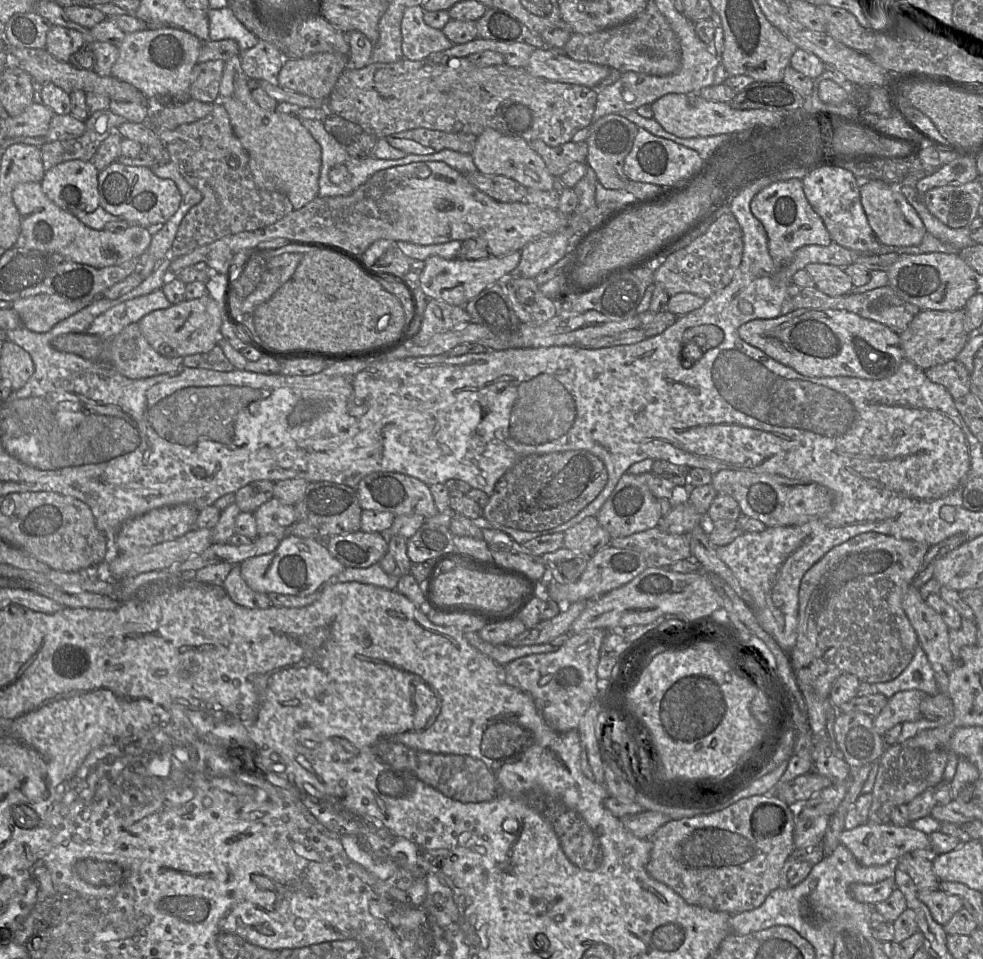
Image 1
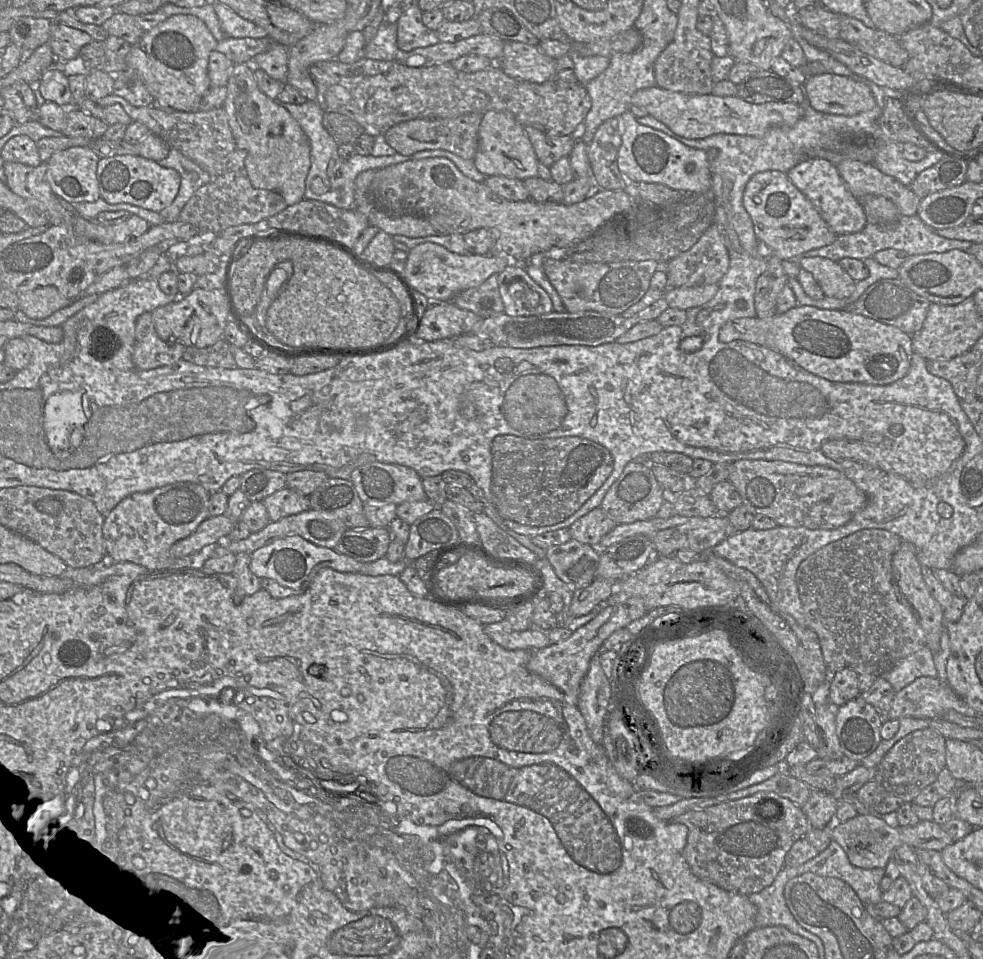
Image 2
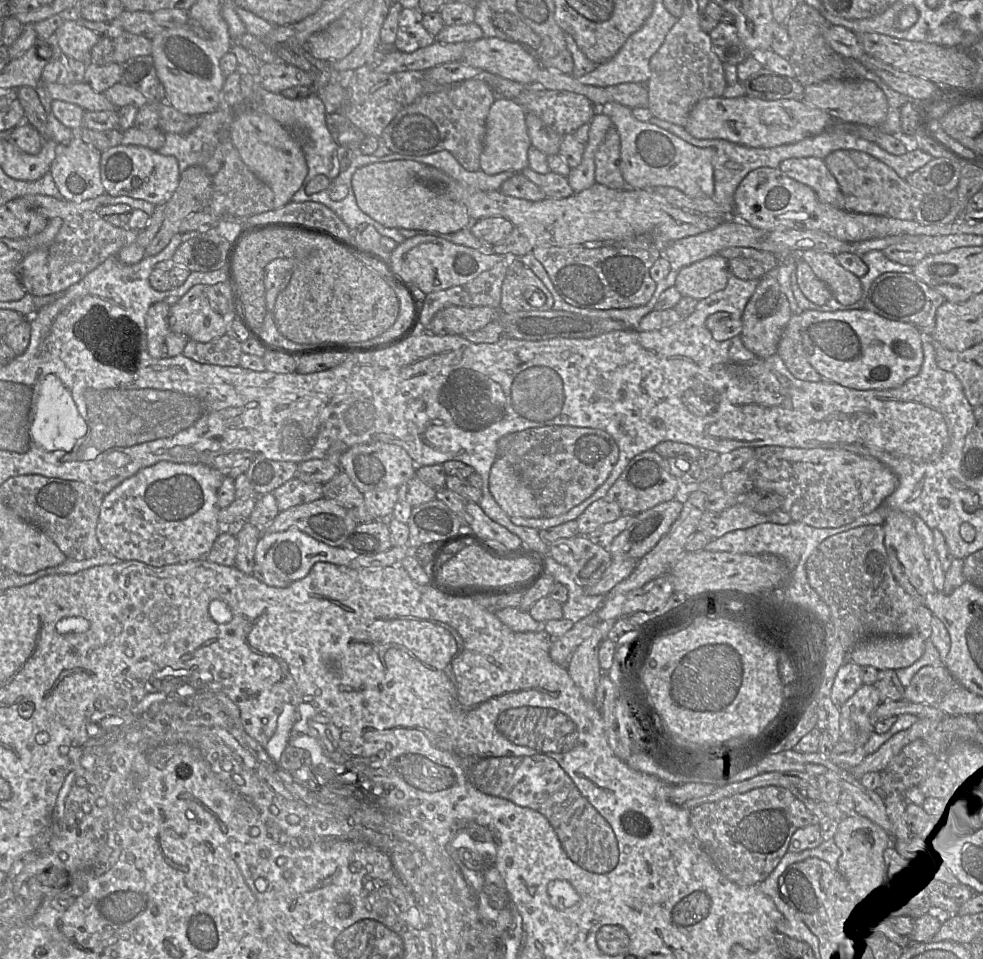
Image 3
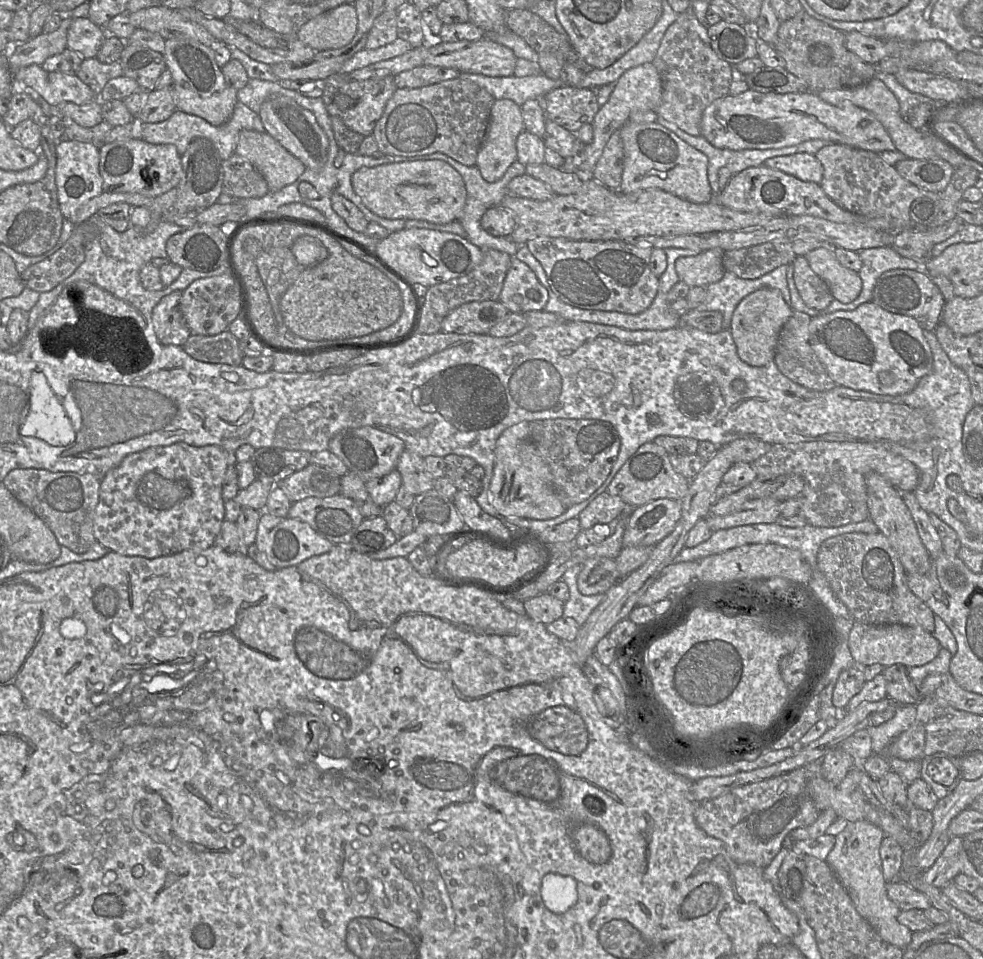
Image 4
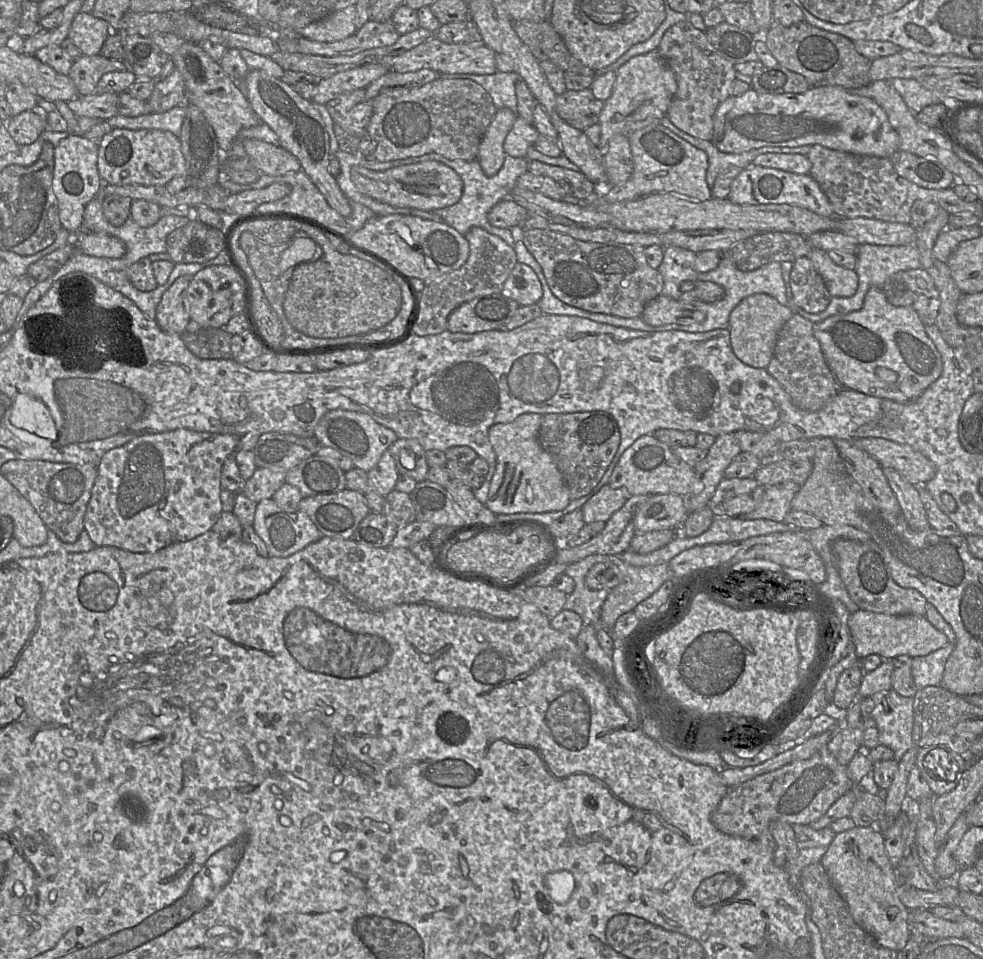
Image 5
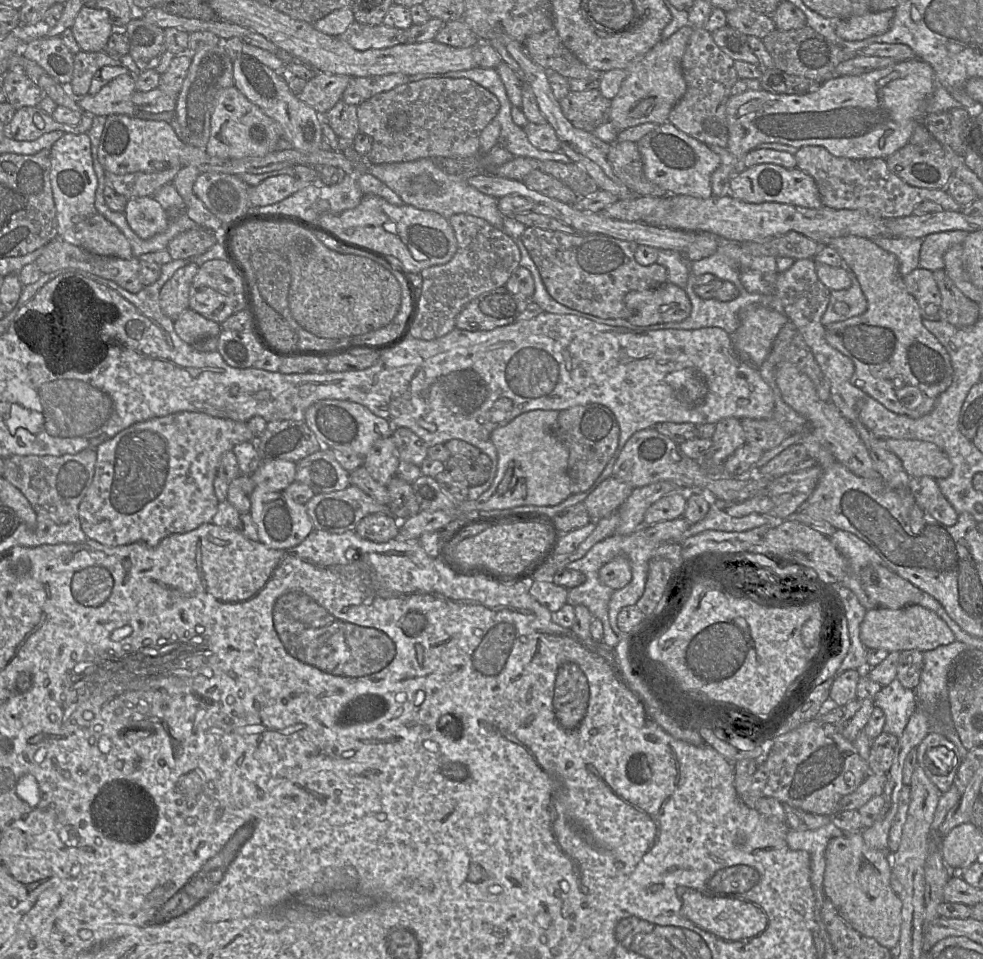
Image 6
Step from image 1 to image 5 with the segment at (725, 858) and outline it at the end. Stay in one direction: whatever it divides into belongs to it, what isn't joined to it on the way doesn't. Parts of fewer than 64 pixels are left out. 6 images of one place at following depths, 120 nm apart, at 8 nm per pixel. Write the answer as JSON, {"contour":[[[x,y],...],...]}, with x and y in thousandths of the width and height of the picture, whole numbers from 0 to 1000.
{"contour":[[[837,778],[820,792],[812,792],[789,803],[774,807],[768,811],[744,821],[723,850],[723,856],[733,868],[768,875],[780,873],[785,857],[799,856],[806,860],[823,860],[837,851],[845,839],[858,828],[871,821],[862,808],[862,799],[856,798],[844,785],[841,778]]]}

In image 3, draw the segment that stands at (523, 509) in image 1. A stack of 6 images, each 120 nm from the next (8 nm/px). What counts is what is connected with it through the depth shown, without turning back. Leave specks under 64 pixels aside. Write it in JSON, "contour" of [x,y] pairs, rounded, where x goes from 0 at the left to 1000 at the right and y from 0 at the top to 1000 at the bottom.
{"contour":[[[561,443],[512,455],[507,460],[507,475],[515,479],[530,503],[541,512],[552,540],[560,540],[576,536],[617,501],[629,481],[630,466],[611,447]]]}

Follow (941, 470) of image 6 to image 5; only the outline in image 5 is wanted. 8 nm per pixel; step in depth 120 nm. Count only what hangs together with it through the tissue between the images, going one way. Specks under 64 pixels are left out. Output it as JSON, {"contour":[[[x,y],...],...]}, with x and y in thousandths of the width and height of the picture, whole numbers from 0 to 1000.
{"contour":[[[892,456],[870,457],[867,462],[887,475],[897,488],[911,490],[930,507],[941,505],[952,494],[951,484],[923,463]]]}

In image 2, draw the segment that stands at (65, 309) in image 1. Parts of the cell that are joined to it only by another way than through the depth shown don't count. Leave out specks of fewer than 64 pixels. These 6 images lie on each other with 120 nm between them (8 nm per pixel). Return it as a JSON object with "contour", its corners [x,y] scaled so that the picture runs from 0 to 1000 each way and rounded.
{"contour":[[[45,298],[18,307],[17,323],[31,333],[46,333],[69,319],[71,313],[54,298]]]}

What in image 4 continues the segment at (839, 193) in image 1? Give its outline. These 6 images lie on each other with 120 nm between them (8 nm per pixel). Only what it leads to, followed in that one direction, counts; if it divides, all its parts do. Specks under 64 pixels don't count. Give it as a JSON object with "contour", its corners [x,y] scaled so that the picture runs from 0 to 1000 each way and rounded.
{"contour":[[[810,160],[802,163],[782,165],[778,168],[777,172],[806,182],[818,190],[834,192],[837,186],[835,169],[829,162],[822,160]]]}

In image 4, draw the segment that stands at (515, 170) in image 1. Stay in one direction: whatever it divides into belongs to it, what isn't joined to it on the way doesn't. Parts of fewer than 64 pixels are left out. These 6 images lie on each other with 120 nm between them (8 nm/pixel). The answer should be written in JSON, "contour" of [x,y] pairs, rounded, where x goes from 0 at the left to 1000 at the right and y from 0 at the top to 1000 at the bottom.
{"contour":[[[519,103],[504,104],[491,149],[486,157],[484,173],[495,190],[505,190],[512,185],[518,173],[526,168],[525,146],[533,136],[530,112]]]}

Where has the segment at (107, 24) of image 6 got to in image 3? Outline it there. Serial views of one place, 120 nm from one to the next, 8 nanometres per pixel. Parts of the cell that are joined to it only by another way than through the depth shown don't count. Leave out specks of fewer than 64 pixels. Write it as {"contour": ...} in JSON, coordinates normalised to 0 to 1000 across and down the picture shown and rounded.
{"contour":[[[66,20],[56,36],[65,63],[74,60],[86,66],[91,65],[93,51],[103,40],[96,32],[73,20]]]}

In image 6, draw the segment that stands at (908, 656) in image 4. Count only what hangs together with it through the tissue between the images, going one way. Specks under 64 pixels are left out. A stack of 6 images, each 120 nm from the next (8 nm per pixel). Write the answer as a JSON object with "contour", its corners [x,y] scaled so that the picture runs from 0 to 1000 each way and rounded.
{"contour":[[[925,630],[917,635],[890,633],[882,636],[875,652],[875,666],[882,677],[900,677],[904,681],[919,678],[949,678],[973,667],[964,652],[949,637],[935,630]]]}

